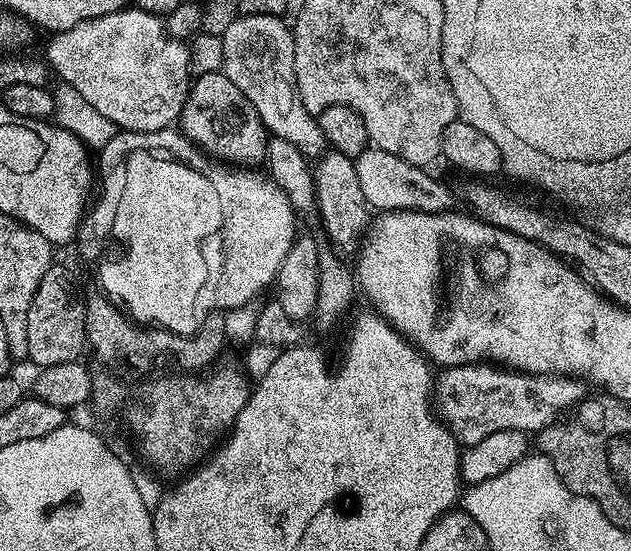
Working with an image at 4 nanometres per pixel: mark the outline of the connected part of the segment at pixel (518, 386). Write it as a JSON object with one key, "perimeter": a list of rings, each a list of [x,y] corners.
{"perimeter":[[[474,363],[472,365],[451,365],[442,368],[440,372],[436,374],[433,383],[431,400],[435,406],[437,416],[445,422],[446,427],[453,432],[453,435],[457,438],[458,442],[460,442],[462,446],[468,447],[470,445],[474,445],[475,443],[479,443],[479,439],[487,439],[487,435],[495,435],[495,431],[511,431],[512,429],[519,429],[526,435],[536,435],[540,433],[541,430],[553,424],[553,422],[558,420],[558,418],[560,418],[562,415],[568,414],[570,410],[572,410],[574,406],[576,406],[578,402],[580,402],[582,398],[586,396],[584,387],[586,388],[586,386],[582,384],[578,378],[570,377],[568,375],[538,375],[536,373],[519,373],[511,369],[498,367],[493,363]]]}

